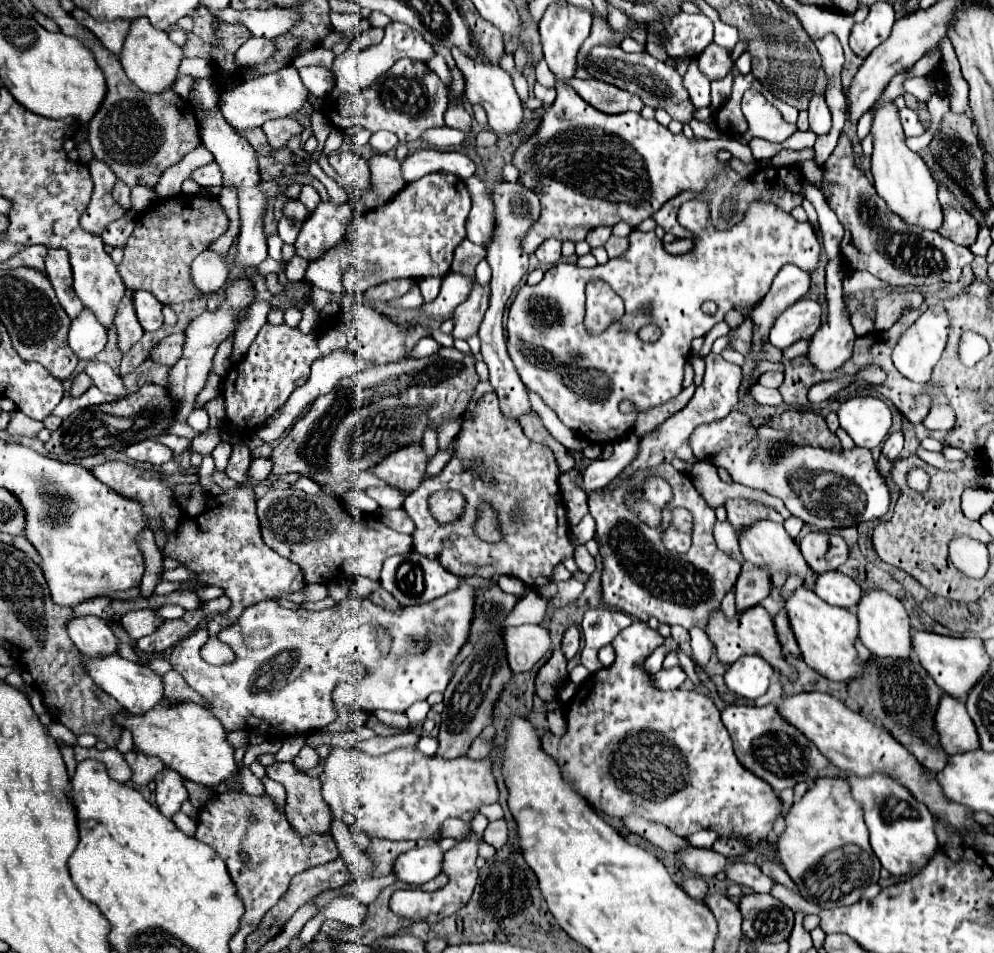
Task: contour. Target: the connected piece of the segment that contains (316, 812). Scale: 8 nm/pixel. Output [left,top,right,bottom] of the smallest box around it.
[266,762,332,836]

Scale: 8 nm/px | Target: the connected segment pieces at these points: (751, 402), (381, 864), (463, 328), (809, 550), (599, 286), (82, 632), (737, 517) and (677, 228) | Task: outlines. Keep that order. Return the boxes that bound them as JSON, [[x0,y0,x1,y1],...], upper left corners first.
[[738,266,810,408],[368,838,424,876],[452,280,490,338],[800,532,848,574],[584,280,624,334],[68,616,118,658],[724,498,784,534],[652,191,698,238]]

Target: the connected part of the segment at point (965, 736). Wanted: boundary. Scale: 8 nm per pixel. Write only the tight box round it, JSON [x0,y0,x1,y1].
[936,696,978,754]

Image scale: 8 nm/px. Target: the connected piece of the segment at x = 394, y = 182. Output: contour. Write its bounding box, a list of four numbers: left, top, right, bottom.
[370,154,405,206]

